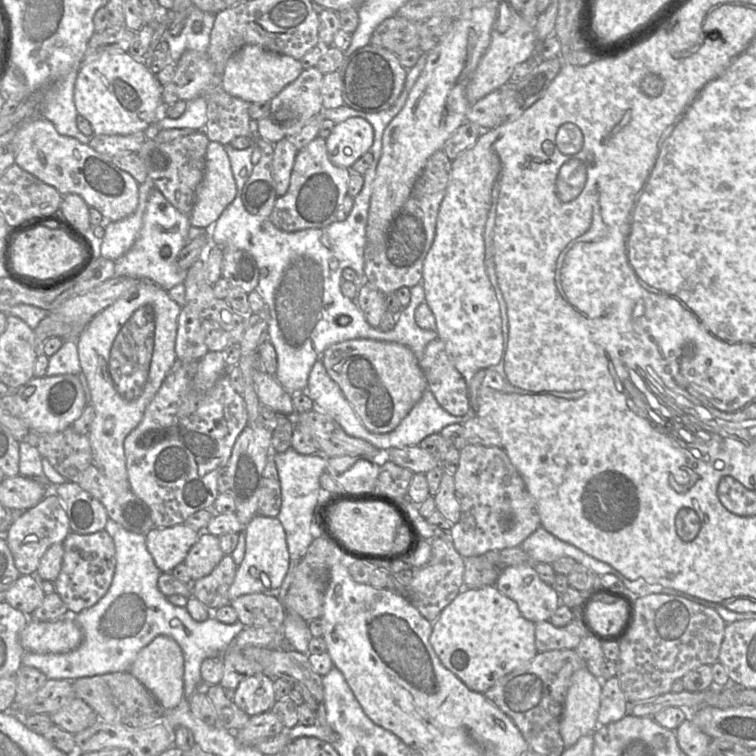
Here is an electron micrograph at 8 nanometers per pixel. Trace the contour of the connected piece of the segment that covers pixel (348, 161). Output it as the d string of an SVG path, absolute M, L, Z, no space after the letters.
M350 117L334 126L326 138L330 161L337 167L349 168L364 153L370 151L374 141L372 125L360 117Z

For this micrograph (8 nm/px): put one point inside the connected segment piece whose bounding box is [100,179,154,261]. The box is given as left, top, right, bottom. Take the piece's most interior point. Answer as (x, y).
(120, 235)

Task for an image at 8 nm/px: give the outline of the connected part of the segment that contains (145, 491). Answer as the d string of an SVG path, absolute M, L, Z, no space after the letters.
M176 360L147 405L142 420L124 439L130 489L148 505L154 528L183 524L192 514L213 507L219 495L218 478L226 470L237 438L249 424L244 398L232 388L227 375L222 375L206 394L199 395L193 390L196 363Z

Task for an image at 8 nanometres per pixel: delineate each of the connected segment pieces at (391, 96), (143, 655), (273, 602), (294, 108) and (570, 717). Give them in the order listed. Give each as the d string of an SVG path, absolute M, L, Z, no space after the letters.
M372 44L345 57L337 71L342 80L344 104L367 113L380 112L393 106L404 88L407 76L407 69L400 64L398 55Z
M157 636L137 655L129 671L156 698L164 711L175 708L183 698L184 657L178 643L168 636Z
M264 593L245 594L229 604L245 627L260 627L265 631L282 633L286 610L276 597Z
M317 67L300 75L270 100L270 119L285 136L297 134L308 120L322 109L323 76Z
M586 668L574 672L560 720L560 734L566 748L585 735L594 735L598 725L602 681Z

